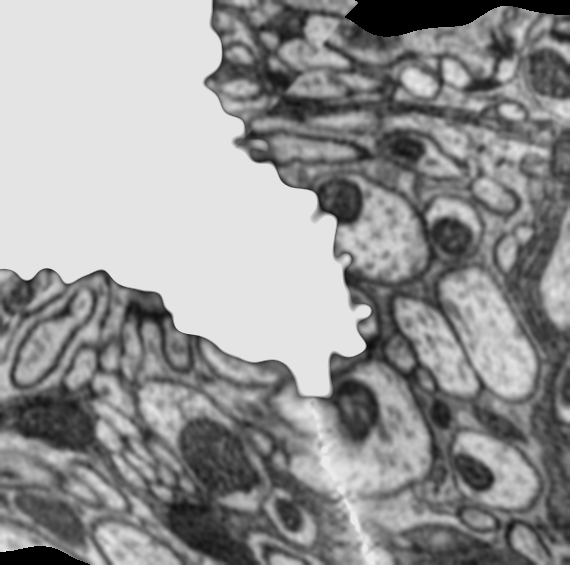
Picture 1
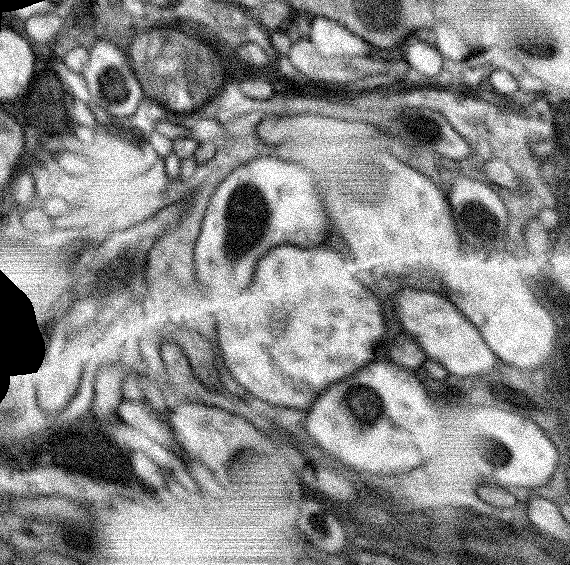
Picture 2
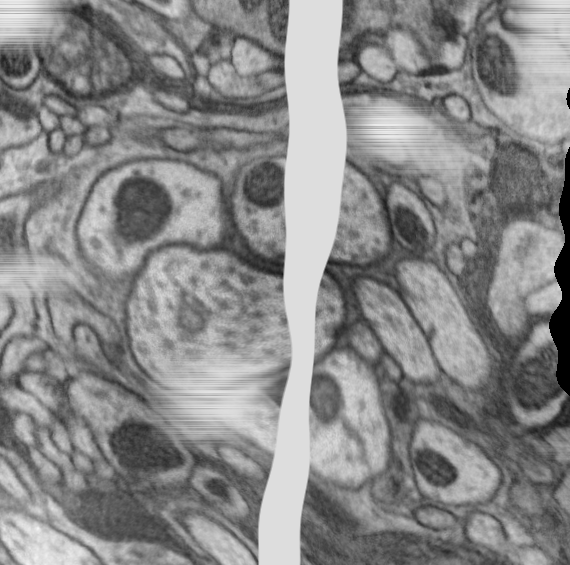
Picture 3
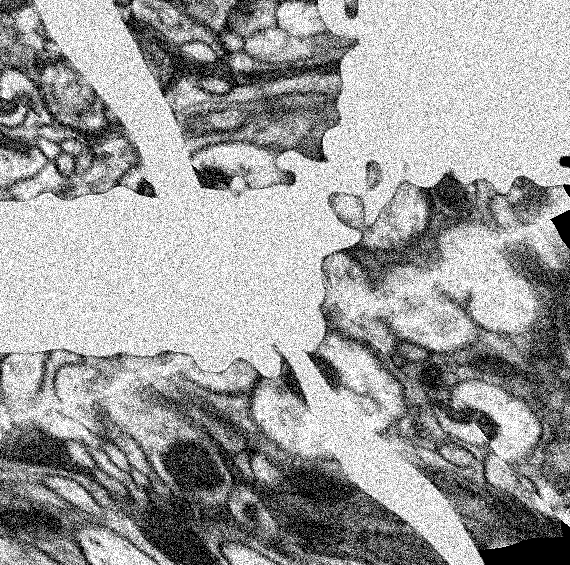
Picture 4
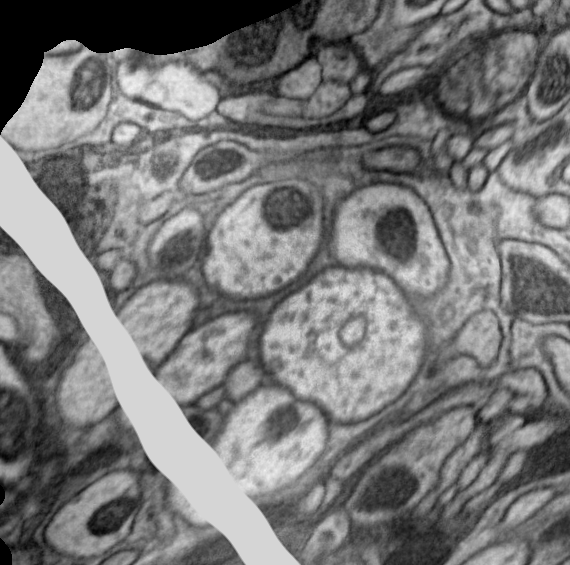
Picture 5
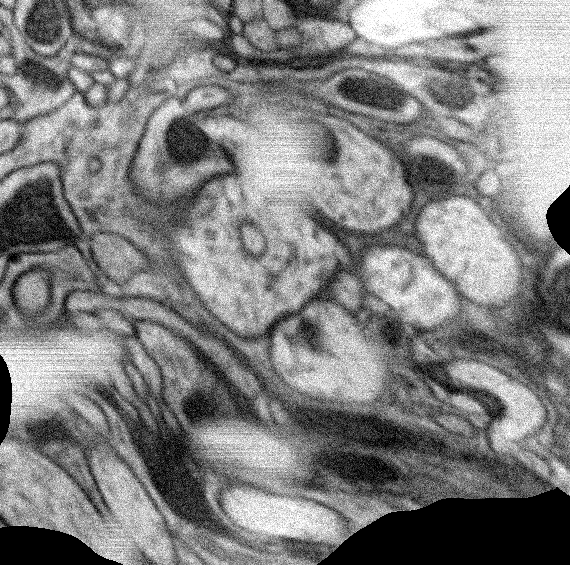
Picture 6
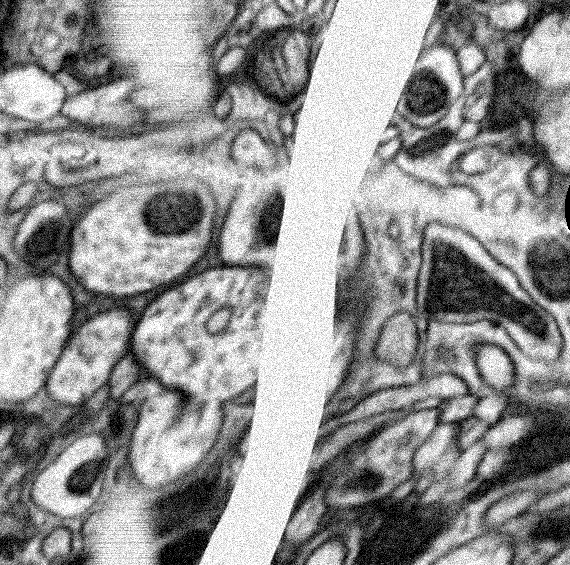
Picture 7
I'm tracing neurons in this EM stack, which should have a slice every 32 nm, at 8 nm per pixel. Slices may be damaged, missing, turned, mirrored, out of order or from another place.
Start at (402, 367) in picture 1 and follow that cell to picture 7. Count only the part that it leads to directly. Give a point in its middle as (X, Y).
(126, 374)

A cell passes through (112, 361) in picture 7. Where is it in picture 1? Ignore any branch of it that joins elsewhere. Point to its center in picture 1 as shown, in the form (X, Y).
(434, 344)

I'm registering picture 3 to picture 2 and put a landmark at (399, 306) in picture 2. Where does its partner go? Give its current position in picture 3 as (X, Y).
(361, 293)

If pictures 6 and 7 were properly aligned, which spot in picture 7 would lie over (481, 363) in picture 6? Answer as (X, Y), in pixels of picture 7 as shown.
(74, 443)

